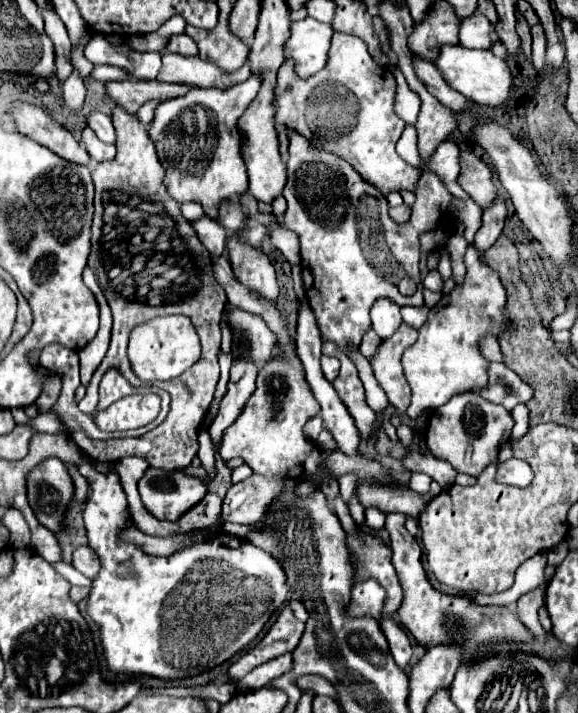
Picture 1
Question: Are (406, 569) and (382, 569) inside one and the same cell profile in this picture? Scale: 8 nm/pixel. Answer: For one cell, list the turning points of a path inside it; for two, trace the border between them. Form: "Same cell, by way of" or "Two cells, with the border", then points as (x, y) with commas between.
Two cells, with the border (394, 563), (394, 567), (397, 571), (397, 576), (399, 582), (401, 583), (401, 588), (403, 591), (403, 605), (399, 608), (399, 611), (396, 616)

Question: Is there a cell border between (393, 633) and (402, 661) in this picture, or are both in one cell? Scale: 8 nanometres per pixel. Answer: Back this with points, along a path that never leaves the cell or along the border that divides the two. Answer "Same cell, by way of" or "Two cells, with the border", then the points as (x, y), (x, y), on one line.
Same cell, by way of (400, 655)

